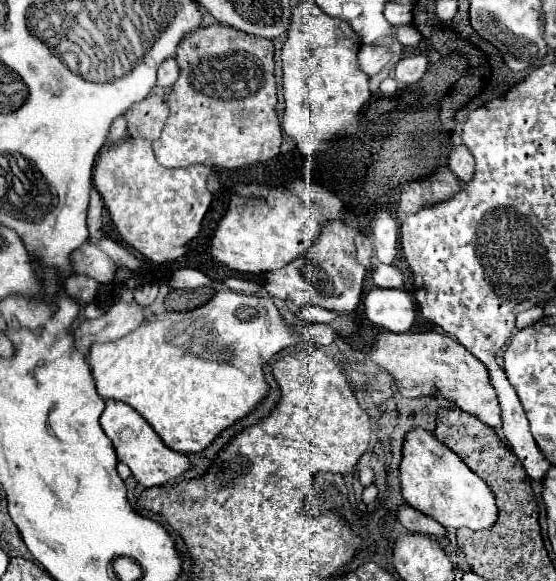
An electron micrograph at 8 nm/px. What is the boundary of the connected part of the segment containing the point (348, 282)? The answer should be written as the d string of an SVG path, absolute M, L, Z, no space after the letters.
M328 222L310 254L296 258L284 268L266 274L264 288L270 296L288 300L298 308L316 304L336 314L352 314L362 298L362 280L366 268L356 260L356 230L344 222Z

